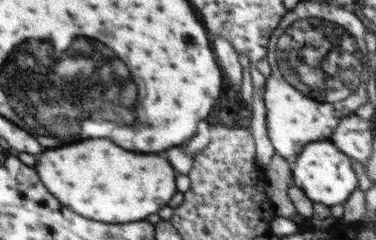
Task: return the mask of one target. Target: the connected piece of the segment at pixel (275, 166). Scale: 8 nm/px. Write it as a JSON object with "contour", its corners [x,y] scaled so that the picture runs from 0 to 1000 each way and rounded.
{"contour":[[[731,642],[710,704],[699,708],[710,750],[705,808],[731,854],[734,900],[771,913],[790,896],[790,875],[763,804],[763,783],[777,763],[777,700],[766,671],[747,646]]]}

